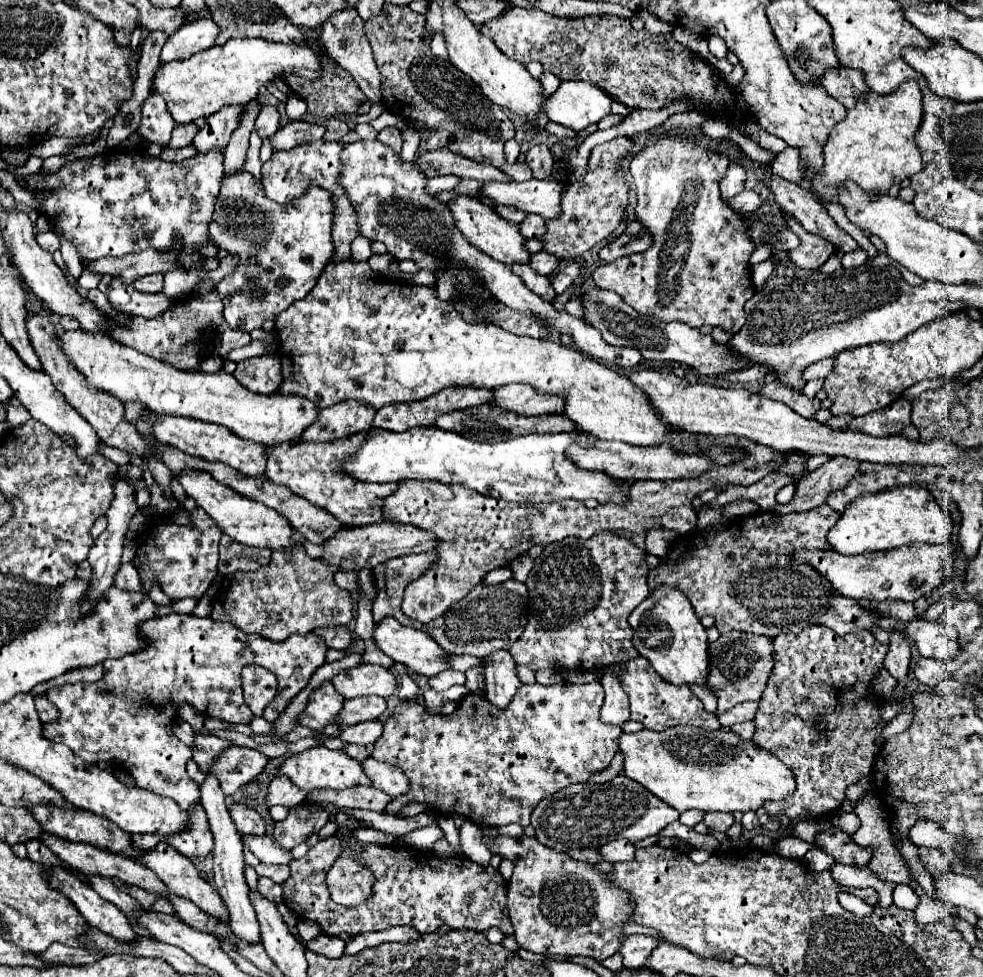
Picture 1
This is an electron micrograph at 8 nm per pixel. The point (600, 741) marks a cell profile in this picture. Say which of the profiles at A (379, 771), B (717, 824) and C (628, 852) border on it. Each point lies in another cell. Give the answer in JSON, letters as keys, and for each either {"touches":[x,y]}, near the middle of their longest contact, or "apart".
{"A":{"touches":[402,772]},"B":"apart","C":"apart"}

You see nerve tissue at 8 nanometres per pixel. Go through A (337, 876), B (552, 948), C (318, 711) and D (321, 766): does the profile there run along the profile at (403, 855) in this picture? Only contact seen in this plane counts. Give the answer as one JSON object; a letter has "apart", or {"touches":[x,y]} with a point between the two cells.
{"A":{"touches":[362,866]},"B":{"touches":[507,909]},"C":"apart","D":"apart"}

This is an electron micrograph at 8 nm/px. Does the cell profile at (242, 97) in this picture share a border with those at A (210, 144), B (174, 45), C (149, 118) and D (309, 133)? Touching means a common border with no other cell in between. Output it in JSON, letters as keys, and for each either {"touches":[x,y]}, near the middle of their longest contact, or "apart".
{"A":{"touches":[226,106]},"B":{"touches":[190,57]},"C":{"touches":[166,106]},"D":"apart"}

